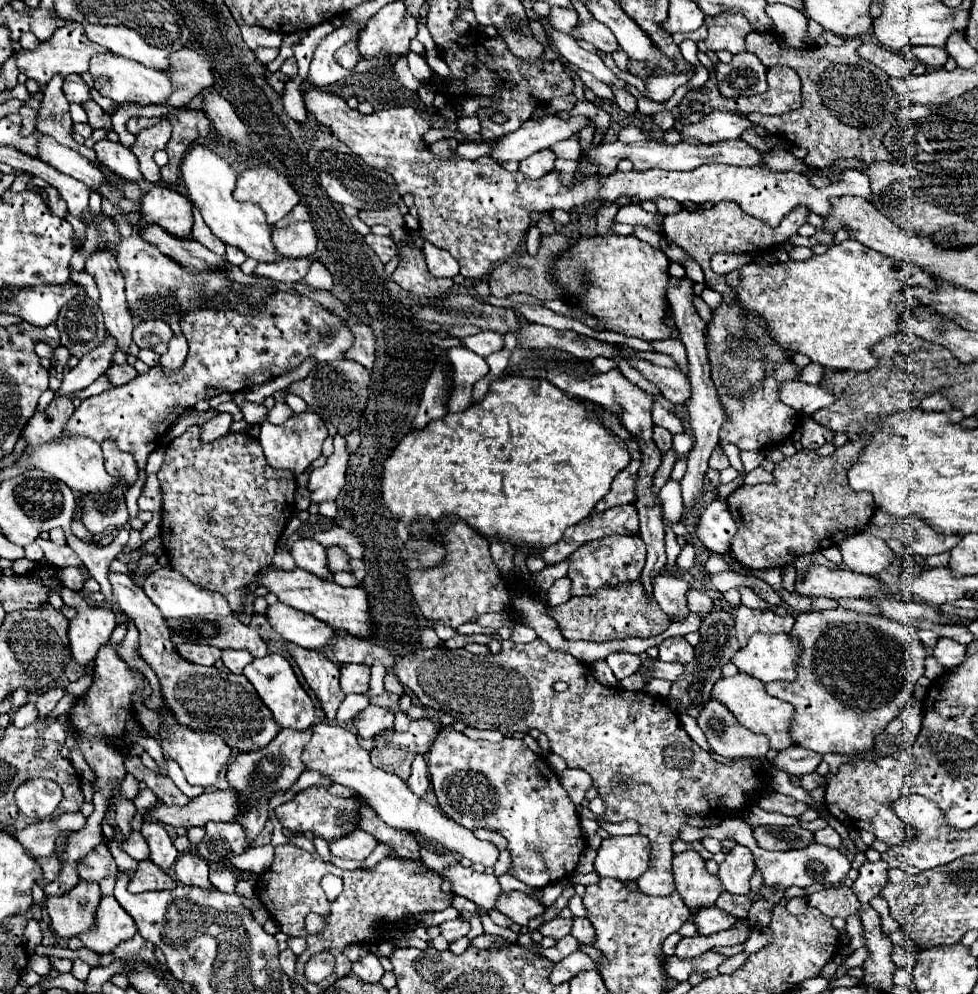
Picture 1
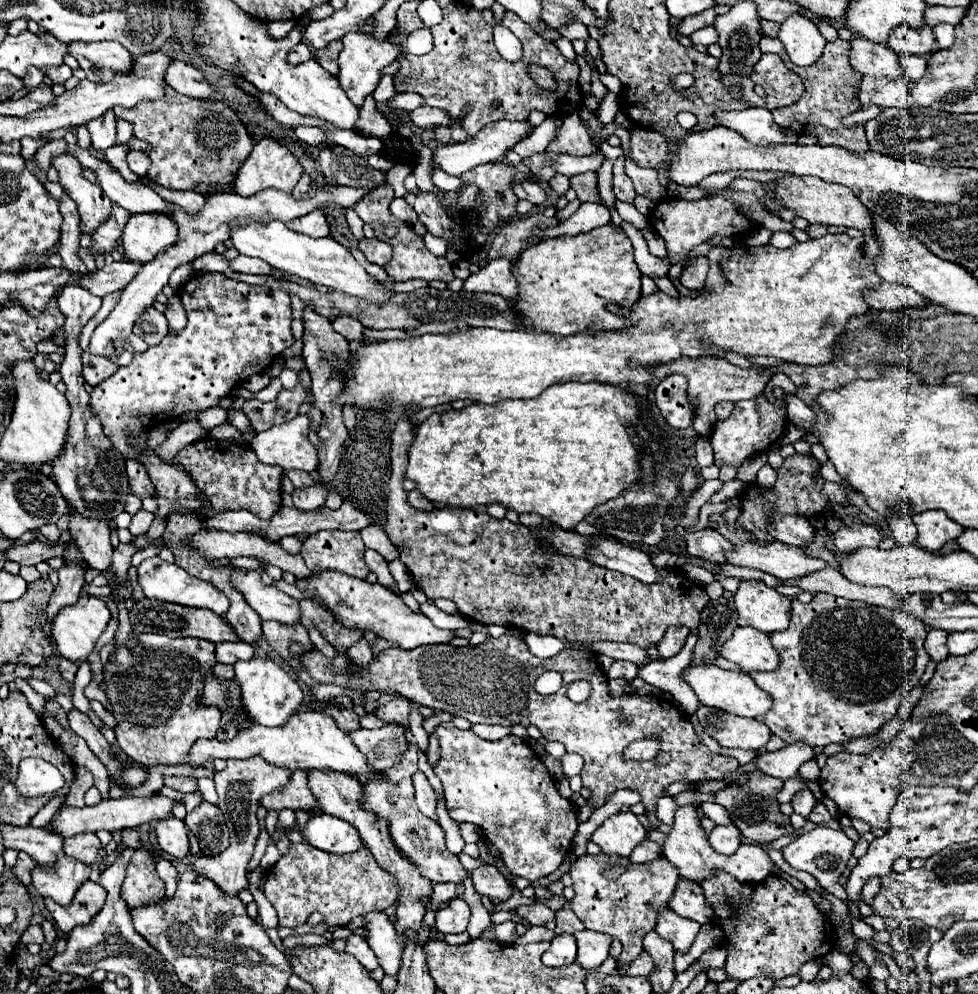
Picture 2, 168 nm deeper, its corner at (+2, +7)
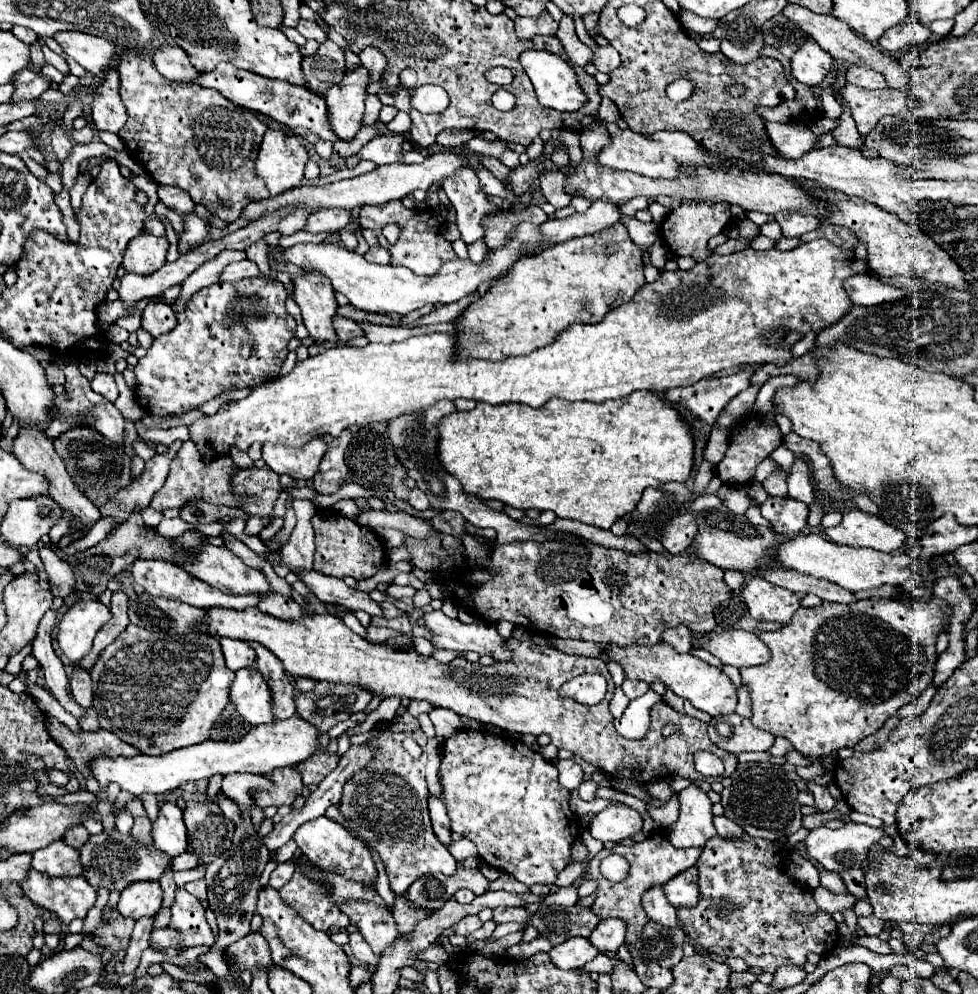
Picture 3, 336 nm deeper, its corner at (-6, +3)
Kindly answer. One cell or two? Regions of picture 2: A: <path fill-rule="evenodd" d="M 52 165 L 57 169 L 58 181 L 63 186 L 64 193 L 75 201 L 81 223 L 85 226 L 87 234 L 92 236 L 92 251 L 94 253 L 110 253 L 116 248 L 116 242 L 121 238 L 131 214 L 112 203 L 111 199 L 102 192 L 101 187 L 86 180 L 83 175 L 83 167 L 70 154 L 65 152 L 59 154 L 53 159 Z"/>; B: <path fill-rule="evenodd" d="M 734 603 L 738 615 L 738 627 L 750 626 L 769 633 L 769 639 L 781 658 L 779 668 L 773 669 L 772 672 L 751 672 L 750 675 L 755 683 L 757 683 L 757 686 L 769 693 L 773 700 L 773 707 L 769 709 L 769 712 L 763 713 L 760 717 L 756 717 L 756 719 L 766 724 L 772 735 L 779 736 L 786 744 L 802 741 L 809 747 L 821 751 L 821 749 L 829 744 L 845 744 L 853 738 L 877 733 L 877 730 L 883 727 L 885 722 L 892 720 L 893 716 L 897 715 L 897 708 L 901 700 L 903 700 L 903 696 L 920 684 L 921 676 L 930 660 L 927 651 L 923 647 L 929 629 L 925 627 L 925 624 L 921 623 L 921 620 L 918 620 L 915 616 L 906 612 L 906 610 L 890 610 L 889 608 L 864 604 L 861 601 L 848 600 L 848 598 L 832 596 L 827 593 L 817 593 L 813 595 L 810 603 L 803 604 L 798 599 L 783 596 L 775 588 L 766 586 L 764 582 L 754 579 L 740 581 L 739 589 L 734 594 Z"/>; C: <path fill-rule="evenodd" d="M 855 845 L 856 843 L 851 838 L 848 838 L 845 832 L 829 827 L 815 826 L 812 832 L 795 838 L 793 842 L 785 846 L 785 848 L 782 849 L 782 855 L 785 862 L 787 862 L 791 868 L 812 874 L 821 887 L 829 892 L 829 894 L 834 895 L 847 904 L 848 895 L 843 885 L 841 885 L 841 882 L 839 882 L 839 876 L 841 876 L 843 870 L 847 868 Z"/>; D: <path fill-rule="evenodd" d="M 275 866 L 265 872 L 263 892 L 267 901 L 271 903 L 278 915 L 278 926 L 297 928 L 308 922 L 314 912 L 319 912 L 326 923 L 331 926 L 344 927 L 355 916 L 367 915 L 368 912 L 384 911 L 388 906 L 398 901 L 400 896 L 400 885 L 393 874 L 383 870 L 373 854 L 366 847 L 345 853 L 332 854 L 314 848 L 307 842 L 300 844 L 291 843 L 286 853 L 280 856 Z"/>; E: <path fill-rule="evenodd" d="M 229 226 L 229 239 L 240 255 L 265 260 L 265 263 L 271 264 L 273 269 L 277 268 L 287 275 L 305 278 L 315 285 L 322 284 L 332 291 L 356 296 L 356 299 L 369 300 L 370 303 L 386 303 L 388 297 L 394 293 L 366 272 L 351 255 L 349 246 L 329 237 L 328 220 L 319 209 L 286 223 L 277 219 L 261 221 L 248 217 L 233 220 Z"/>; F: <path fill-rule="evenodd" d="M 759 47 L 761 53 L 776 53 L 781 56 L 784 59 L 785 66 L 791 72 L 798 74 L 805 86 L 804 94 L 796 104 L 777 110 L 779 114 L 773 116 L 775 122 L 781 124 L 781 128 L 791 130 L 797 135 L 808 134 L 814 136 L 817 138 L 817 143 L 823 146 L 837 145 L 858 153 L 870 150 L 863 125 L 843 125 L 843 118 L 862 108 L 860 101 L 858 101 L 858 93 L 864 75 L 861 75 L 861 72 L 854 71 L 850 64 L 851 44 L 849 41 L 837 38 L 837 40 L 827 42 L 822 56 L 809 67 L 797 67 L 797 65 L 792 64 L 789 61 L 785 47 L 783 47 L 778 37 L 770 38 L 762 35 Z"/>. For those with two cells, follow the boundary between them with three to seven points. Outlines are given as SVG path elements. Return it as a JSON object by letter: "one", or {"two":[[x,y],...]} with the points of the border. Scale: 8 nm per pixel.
{"A":{"two":[[112,203],[109,217],[92,236]]},"B":{"two":[[792,599],[788,625],[780,631],[769,633]]},"C":"one","D":"one","E":{"two":[[285,224],[294,231],[313,237],[328,237]]},"F":"one"}

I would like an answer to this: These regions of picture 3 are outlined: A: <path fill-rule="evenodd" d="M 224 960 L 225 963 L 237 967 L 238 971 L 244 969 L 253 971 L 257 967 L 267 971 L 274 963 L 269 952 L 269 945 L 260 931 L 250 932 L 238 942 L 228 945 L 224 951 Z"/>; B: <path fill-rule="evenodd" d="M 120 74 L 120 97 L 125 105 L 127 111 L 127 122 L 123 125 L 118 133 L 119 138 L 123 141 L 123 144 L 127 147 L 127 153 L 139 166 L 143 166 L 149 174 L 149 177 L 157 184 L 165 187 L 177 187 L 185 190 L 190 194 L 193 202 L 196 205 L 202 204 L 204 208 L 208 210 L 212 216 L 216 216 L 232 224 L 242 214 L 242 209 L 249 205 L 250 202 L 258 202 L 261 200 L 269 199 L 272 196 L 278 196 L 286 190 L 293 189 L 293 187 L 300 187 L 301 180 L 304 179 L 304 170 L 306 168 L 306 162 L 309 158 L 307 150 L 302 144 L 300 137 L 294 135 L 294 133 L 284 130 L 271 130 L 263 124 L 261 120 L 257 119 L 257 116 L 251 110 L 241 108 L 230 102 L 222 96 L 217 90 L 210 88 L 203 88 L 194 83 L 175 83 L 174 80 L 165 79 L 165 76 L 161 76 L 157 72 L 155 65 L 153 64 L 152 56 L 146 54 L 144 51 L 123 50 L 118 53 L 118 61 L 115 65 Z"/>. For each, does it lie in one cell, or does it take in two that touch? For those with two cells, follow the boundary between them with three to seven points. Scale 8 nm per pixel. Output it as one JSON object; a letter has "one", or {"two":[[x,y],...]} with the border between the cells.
{"A":"one","B":{"two":[[268,129],[263,134],[259,144],[255,160],[255,170],[264,181],[270,196]]}}

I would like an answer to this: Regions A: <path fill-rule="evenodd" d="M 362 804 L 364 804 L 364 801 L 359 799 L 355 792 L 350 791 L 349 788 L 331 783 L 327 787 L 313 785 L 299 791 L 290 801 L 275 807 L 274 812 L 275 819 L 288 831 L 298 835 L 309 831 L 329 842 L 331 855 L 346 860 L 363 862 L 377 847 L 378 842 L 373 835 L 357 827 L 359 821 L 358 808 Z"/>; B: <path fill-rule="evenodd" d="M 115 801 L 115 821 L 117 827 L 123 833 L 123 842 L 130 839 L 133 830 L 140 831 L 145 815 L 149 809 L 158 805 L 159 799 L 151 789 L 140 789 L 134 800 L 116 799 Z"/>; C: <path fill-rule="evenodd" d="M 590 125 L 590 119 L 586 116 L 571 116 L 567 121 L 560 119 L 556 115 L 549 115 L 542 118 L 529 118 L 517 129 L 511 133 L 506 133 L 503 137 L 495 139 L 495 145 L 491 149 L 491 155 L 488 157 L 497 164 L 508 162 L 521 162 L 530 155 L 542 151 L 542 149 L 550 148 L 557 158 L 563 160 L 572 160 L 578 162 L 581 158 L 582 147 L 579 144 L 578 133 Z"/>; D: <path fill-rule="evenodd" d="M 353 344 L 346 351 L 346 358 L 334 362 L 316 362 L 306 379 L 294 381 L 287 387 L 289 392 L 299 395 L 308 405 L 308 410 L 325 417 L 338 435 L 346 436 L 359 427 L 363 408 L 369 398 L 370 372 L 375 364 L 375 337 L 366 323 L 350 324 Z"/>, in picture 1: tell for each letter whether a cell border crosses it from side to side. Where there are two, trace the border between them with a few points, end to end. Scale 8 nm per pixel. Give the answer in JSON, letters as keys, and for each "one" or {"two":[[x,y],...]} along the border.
{"A":{"two":[[357,829],[355,828],[329,842]]},"B":{"two":[[132,800],[135,812],[130,820],[130,825],[133,829]]},"C":{"two":[[576,135],[559,140],[550,148]]},"D":{"two":[[346,358],[362,364],[370,371]]}}

